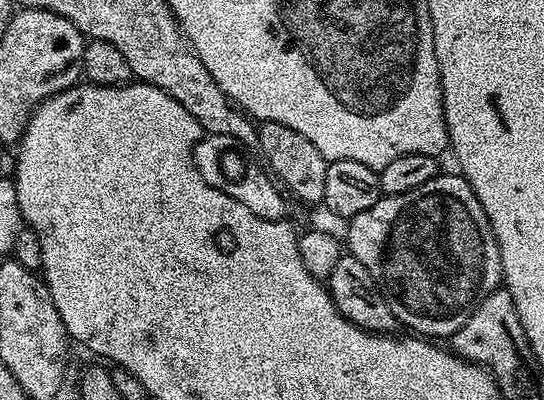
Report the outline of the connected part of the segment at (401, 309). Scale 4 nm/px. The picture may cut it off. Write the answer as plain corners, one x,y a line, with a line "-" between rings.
438,174
430,182
426,182
422,186
418,186
409,192
403,192
397,196
381,195
380,200
374,202
374,206
370,206
370,210
362,210
362,214
351,217
351,219
347,221
347,224
347,251
354,258
358,258
358,262
362,262
362,266
366,266
366,270
372,275
376,285
380,287
380,292
386,298
386,302
390,306
390,310
396,316
397,321
399,321
403,327
404,324
408,327
405,329
411,330
421,337
440,338
436,336
444,336
444,338
451,338
452,335
472,317
476,307
480,305
491,292
495,292
501,287
502,269
500,267
500,251
496,245
496,236
492,233
492,227
486,218
486,210
478,202
478,198
474,194
474,190
471,186
466,183
463,176
459,174
453,174
453,176

